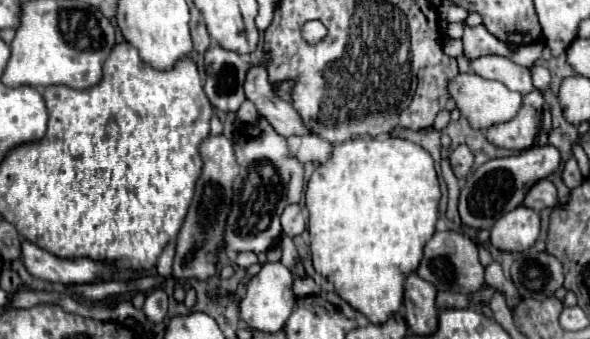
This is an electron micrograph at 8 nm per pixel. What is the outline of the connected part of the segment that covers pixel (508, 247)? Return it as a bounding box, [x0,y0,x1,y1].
[490,206,540,252]

